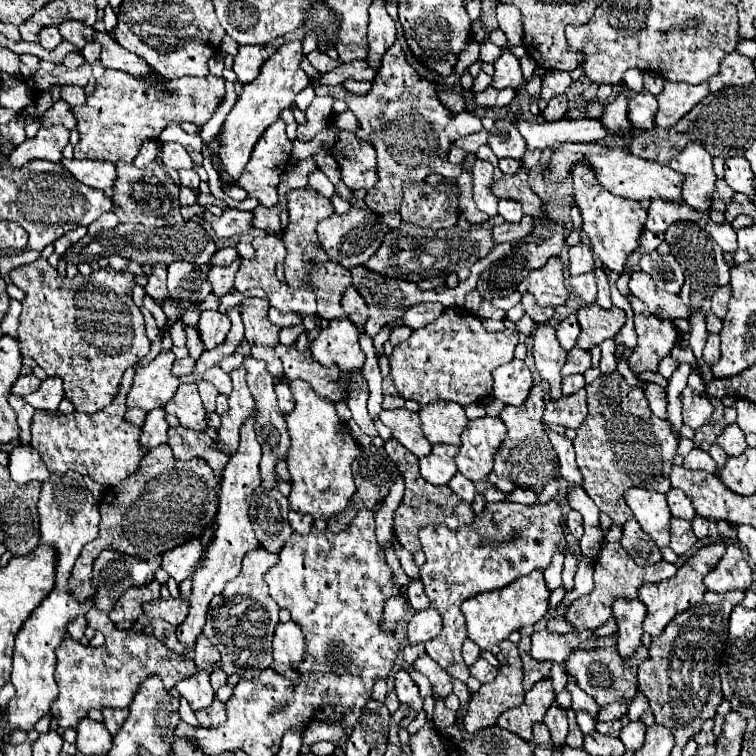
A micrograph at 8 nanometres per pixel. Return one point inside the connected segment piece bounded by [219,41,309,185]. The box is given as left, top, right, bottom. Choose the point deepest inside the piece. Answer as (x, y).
(281, 78)

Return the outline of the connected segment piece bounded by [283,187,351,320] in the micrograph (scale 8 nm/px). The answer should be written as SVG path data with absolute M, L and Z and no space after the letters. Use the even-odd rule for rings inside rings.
M311 187L303 189L293 189L287 193L287 211L289 211L289 223L283 231L283 243L287 247L287 259L285 259L285 279L289 285L299 287L307 279L311 279L315 295L317 295L317 315L321 319L332 320L335 317L345 317L343 307L339 305L343 291L347 285L351 285L351 275L349 269L341 267L329 255L325 255L325 249L321 249L321 243L317 239L315 227L321 219L329 217L335 213L331 199L323 197Z

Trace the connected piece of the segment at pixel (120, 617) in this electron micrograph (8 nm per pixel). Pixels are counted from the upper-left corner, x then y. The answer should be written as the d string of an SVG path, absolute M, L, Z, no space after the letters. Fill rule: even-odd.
M151 581L149 585L143 585L143 587L131 587L127 589L121 599L115 603L115 607L111 609L109 613L109 619L113 623L119 623L119 621L135 621L143 611L141 611L141 605L145 601L153 601L159 597L159 581Z

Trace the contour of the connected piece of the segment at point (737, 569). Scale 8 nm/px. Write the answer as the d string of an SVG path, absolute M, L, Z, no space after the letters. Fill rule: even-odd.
M729 543L723 559L717 563L717 567L709 575L705 575L703 581L709 591L727 593L735 589L749 589L751 577L753 577L753 571L743 551L735 547L733 543Z

